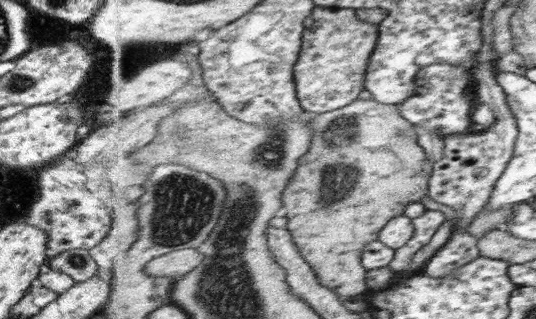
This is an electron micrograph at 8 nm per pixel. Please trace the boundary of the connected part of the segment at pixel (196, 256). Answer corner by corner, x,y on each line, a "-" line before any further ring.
186,248
174,250
163,256
154,258
147,263
145,272
151,276
175,276
180,278
183,275
194,271
205,260
206,256
199,248

